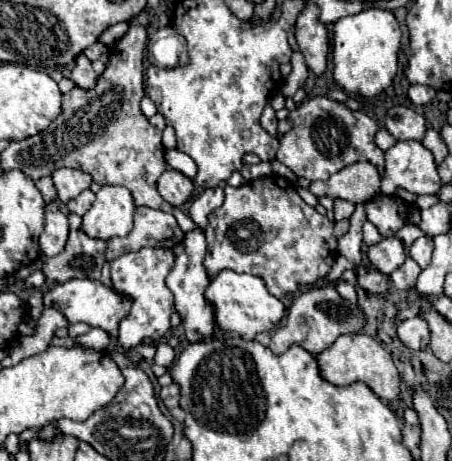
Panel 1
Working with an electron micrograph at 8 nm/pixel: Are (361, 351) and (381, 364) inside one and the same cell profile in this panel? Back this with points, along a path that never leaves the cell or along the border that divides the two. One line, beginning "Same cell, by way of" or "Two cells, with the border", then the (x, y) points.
Same cell, by way of (370, 356)

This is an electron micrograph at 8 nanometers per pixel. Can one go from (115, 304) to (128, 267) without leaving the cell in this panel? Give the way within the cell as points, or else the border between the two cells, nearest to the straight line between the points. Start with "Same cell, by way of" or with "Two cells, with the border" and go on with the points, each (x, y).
Two cells, with the border (112, 285), (116, 291), (133, 299), (130, 314), (123, 318), (123, 321), (119, 324), (118, 338), (114, 341)

